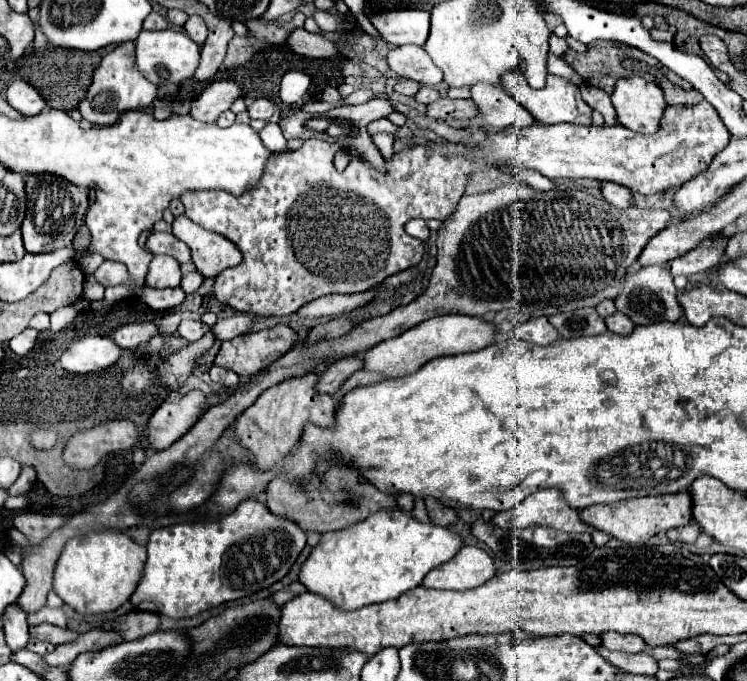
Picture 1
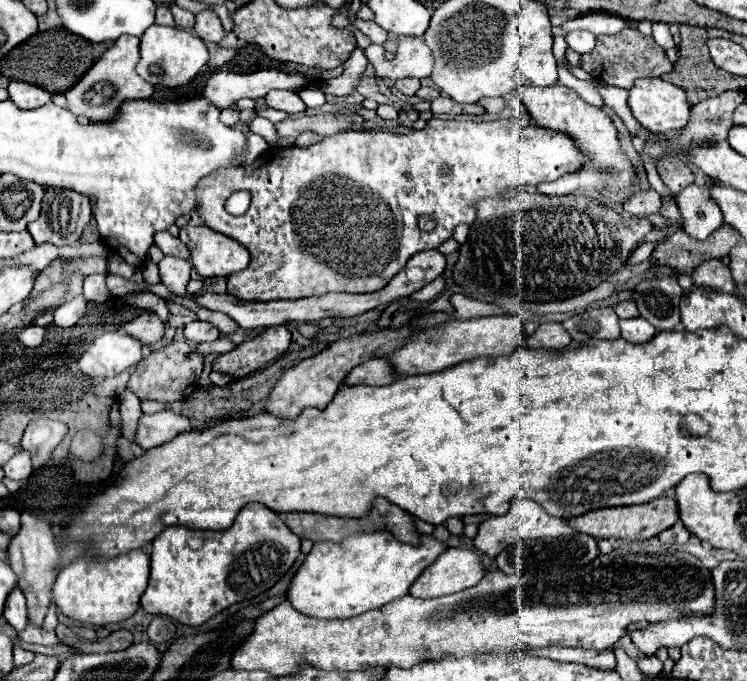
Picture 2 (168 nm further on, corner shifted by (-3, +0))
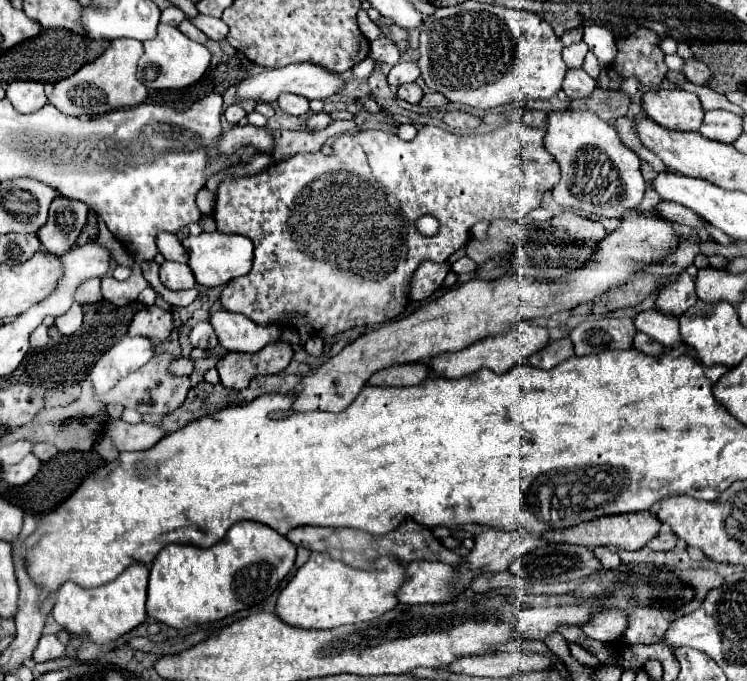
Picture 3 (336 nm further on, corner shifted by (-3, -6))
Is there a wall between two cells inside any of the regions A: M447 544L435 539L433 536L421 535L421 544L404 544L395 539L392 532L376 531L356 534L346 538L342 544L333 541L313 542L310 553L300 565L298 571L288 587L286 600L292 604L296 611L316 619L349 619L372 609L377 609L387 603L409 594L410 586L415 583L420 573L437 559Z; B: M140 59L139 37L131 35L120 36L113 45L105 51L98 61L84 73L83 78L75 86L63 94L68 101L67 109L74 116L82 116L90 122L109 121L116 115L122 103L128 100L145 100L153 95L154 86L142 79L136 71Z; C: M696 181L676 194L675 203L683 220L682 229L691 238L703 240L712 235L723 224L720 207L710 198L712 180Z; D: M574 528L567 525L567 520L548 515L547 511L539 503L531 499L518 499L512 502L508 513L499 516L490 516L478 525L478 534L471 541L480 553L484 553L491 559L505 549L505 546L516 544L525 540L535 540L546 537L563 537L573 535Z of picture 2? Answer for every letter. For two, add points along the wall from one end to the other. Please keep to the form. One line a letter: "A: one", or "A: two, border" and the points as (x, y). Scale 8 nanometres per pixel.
A: one
B: one
C: one
D: one

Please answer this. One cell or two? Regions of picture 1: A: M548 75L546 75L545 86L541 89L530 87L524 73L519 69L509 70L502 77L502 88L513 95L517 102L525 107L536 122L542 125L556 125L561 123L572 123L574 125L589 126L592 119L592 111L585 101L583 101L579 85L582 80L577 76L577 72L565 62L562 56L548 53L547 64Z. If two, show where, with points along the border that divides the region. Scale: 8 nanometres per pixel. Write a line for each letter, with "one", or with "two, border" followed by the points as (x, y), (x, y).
A: two, border (548, 72), (559, 74), (578, 86)

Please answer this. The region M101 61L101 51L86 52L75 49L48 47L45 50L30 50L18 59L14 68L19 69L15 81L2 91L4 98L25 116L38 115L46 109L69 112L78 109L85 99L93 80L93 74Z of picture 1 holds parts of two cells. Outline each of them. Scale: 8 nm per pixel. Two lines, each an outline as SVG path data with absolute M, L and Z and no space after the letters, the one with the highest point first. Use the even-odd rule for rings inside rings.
M48 47L45 50L30 50L17 60L14 68L19 69L17 77L23 78L37 89L47 103L48 109L69 112L78 109L82 99L85 99L100 61L101 51L86 52Z
M15 76L15 81L2 91L4 98L25 116L38 115L48 109L47 103L33 85L24 81L23 78Z

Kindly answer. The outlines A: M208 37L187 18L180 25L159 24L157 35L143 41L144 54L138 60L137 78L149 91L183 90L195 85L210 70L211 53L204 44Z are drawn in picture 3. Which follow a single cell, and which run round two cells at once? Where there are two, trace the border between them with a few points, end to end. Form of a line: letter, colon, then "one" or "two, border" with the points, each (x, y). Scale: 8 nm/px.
A: two, border (177, 25), (189, 38), (203, 44)

